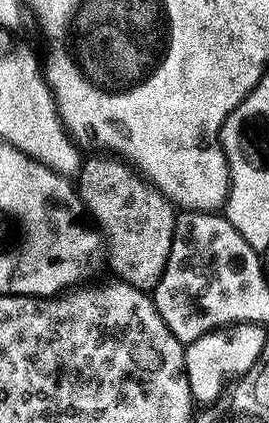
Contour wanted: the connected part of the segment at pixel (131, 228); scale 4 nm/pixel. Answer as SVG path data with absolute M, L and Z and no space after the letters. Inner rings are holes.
M111 155L86 156L81 162L81 171L75 178L75 188L84 212L93 216L92 224L99 230L103 257L105 253L113 268L112 276L136 289L153 290L167 267L167 255L171 255L171 239L177 222L173 204L130 166Z

